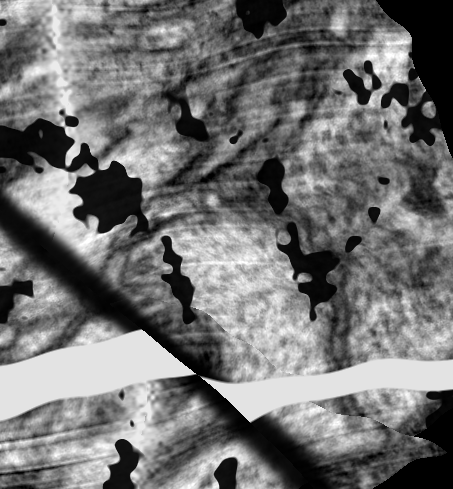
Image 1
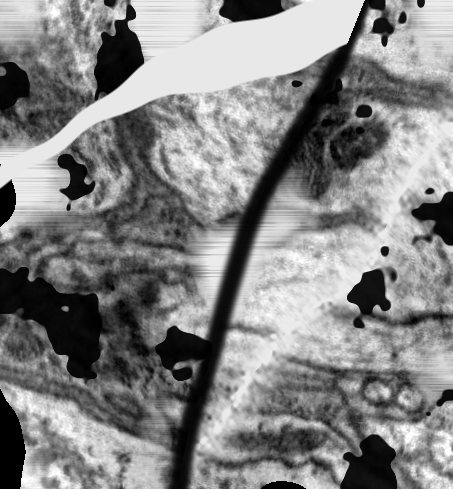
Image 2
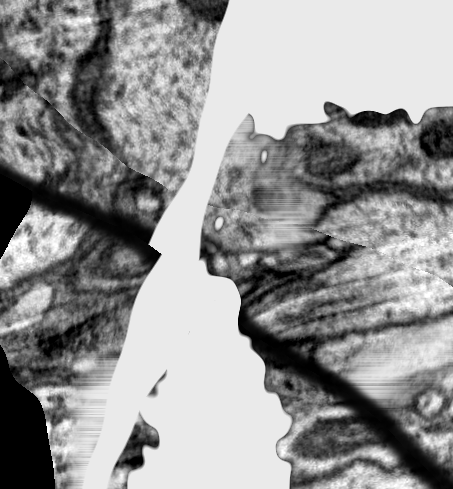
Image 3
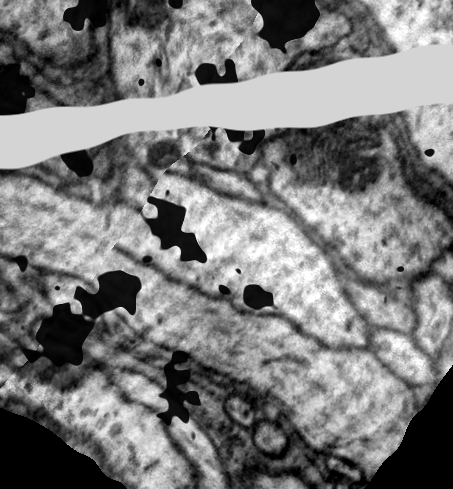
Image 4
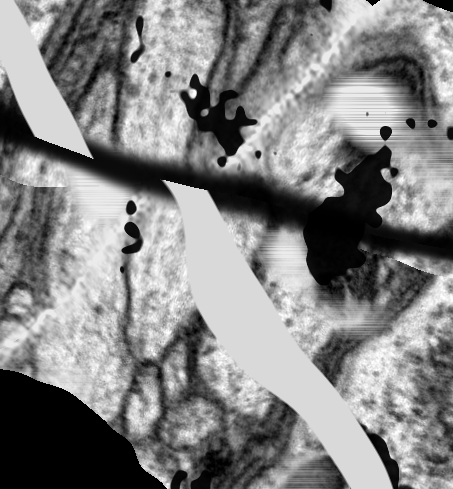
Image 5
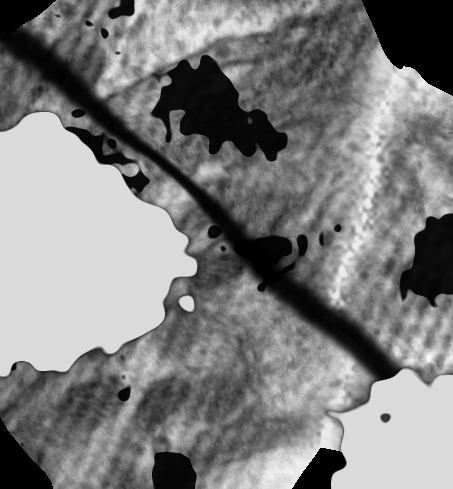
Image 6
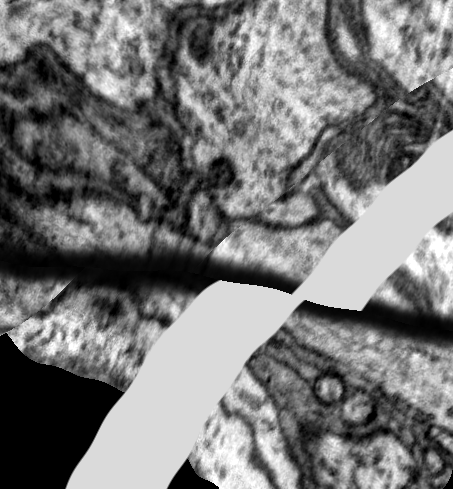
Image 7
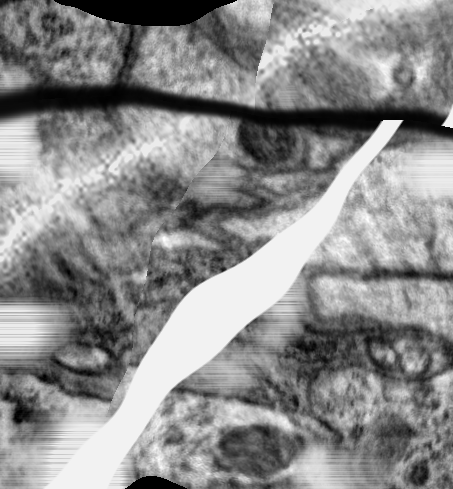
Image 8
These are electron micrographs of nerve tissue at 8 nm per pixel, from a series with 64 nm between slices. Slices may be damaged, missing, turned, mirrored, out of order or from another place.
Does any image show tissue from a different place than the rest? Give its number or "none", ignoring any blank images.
none

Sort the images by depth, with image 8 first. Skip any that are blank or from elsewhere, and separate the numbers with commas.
8, 6, 3, 1, 2, 7, 4, 5

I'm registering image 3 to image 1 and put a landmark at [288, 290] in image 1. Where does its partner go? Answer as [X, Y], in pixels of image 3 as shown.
[122, 105]

